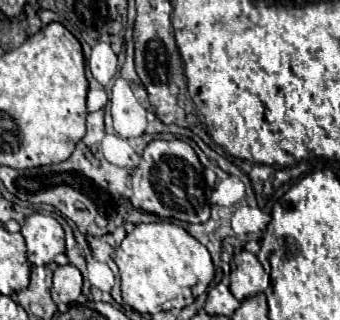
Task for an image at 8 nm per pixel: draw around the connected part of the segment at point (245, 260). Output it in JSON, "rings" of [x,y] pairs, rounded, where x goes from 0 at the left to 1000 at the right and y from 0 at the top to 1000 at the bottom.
{"rings":[[[712,781],[700,806],[682,819],[676,850],[676,906],[700,938],[741,931],[776,913],[794,888],[794,863],[776,850],[771,825],[741,788]]]}

